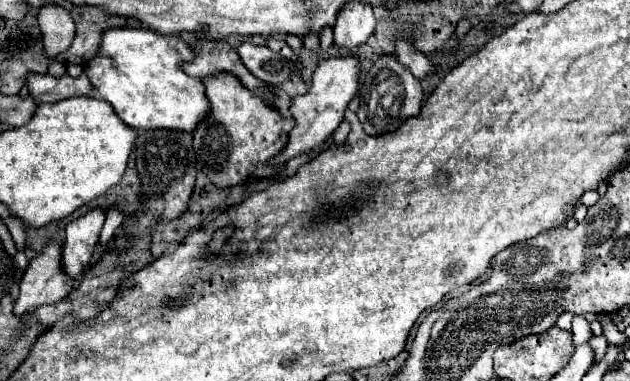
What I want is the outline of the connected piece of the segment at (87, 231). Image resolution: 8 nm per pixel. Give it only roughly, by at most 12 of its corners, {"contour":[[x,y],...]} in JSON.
{"contour":[[105,212],[65,226],[61,270],[77,280],[97,246]]}

